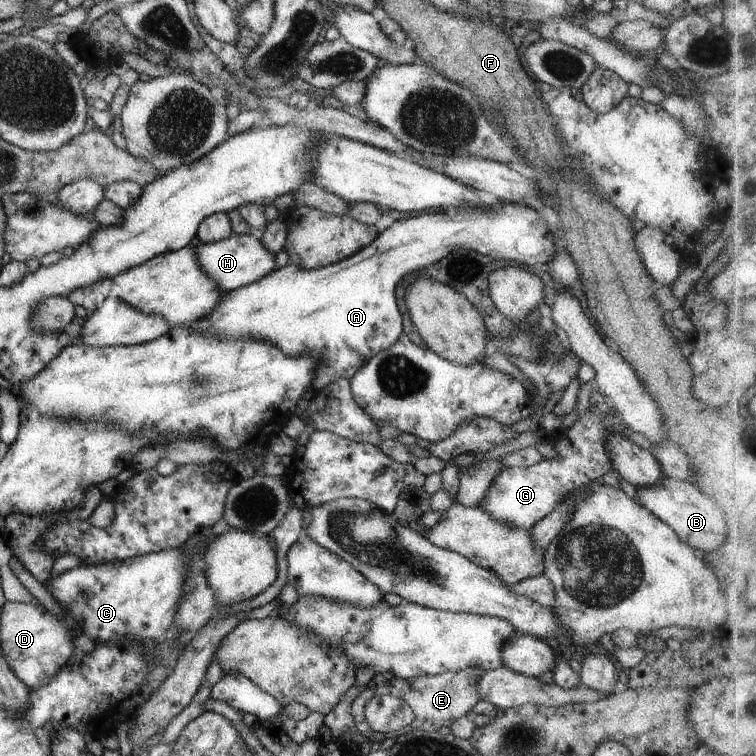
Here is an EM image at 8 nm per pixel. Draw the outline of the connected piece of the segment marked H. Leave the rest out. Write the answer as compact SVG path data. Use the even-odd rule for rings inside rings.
M233 233L228 238L218 242L202 243L194 248L195 255L201 269L213 280L217 288L224 292L236 290L242 285L260 280L264 275L271 273L275 268L274 253L252 235Z

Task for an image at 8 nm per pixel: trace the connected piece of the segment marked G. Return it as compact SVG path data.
M594 390L584 416L578 418L563 432L553 431L554 438L558 434L558 442L552 443L556 446L557 457L550 460L543 459L530 466L502 467L477 506L498 521L514 524L516 528L531 530L540 520L552 513L556 504L565 500L566 494L580 491L582 487L600 481L604 474L613 471L612 460L608 458L606 452L606 440L612 434L626 434L627 430L627 425L620 419L610 398Z

